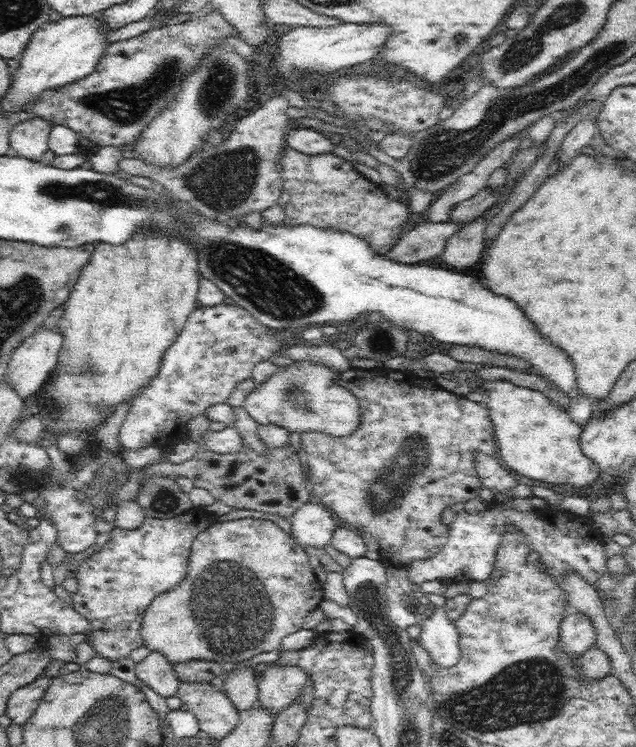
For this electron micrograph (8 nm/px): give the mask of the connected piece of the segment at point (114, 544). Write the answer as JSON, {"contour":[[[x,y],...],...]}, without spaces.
{"contour":[[[194,508],[172,518],[145,517],[142,526],[136,529],[122,529],[114,527],[110,533],[110,540],[99,550],[92,552],[90,558],[80,562],[78,570],[73,572],[78,582],[77,593],[72,594],[72,606],[81,616],[90,621],[90,630],[85,636],[90,636],[94,652],[109,661],[128,658],[132,650],[144,645],[140,635],[142,618],[149,605],[162,592],[166,592],[181,580],[184,580],[188,570],[188,558],[194,540],[209,528],[215,516],[201,508]]]}

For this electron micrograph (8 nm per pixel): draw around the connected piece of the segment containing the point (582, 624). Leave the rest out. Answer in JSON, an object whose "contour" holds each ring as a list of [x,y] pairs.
{"contour":[[[580,613],[566,614],[560,624],[560,647],[572,657],[582,656],[596,642],[596,629],[590,620]]]}

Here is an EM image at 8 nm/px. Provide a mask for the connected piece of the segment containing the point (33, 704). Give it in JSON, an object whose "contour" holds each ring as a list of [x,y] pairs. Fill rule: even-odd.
{"contour":[[[40,675],[34,682],[14,690],[6,702],[6,716],[12,723],[23,725],[33,714],[43,694],[48,688],[50,678]]]}

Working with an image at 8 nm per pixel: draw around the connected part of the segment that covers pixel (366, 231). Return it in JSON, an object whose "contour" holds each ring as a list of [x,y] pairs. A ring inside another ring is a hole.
{"contour":[[[286,144],[278,164],[281,169],[283,188],[290,199],[285,207],[284,223],[289,226],[298,224],[310,224],[316,228],[334,228],[340,232],[350,232],[366,240],[376,254],[386,254],[402,236],[402,226],[408,221],[408,210],[403,203],[389,197],[381,185],[373,183],[362,173],[359,173],[349,161],[337,158],[334,153],[307,155],[303,152],[294,151]]]}

